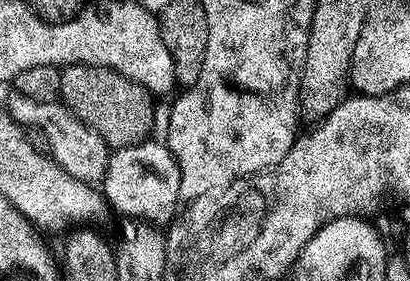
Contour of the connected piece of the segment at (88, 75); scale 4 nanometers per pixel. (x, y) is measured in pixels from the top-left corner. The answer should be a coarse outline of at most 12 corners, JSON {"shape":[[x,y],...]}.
{"shape":[[102,66],[61,70],[60,101],[106,146],[153,130],[154,95]]}

